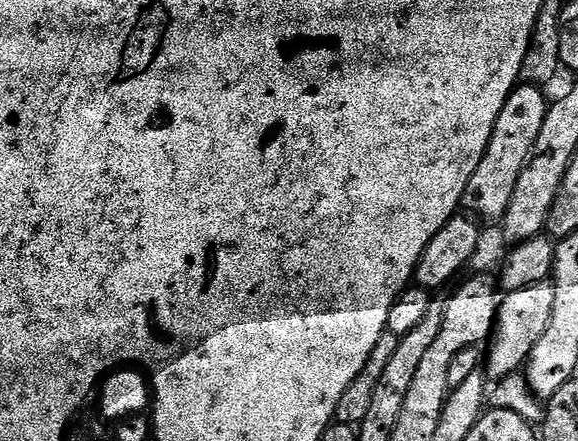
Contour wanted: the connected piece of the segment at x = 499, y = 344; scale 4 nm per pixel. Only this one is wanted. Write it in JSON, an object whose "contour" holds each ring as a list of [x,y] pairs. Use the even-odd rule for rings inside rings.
{"contour":[[[551,282],[530,285],[526,289],[507,292],[500,299],[500,308],[496,310],[496,326],[490,336],[492,348],[486,351],[486,371],[499,381],[508,375],[517,374],[527,364],[530,353],[538,341],[542,341],[542,333],[550,325],[554,313],[554,289]]]}

